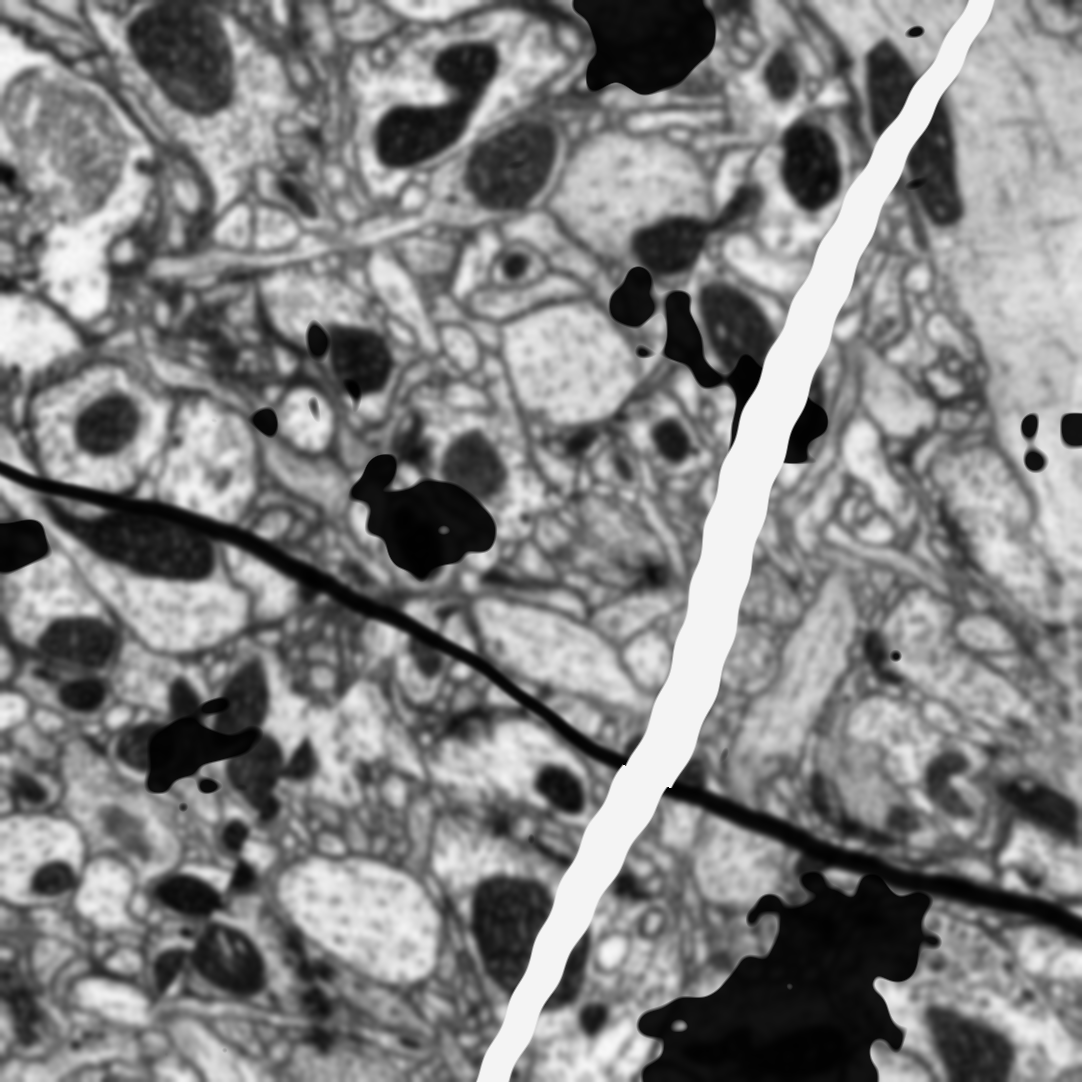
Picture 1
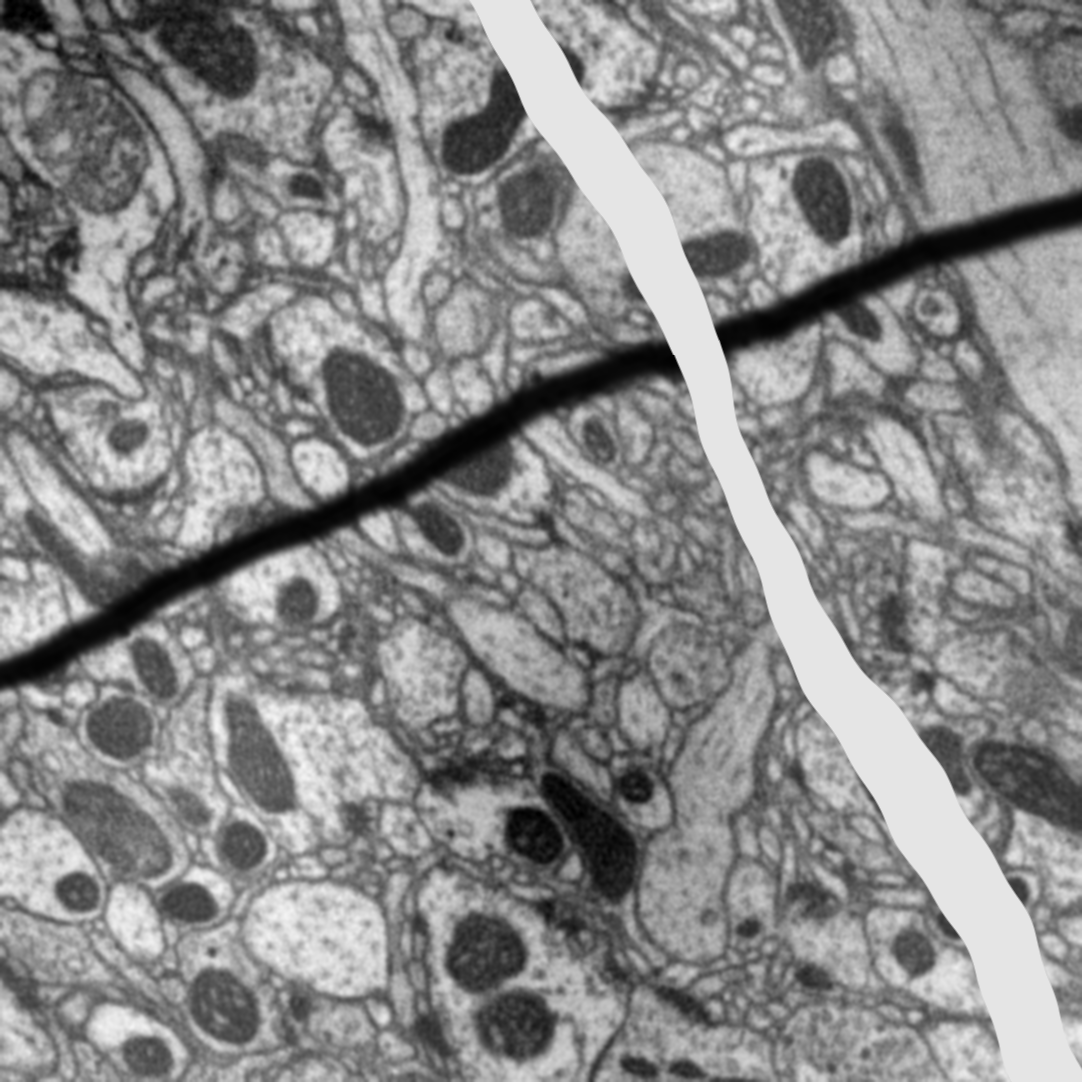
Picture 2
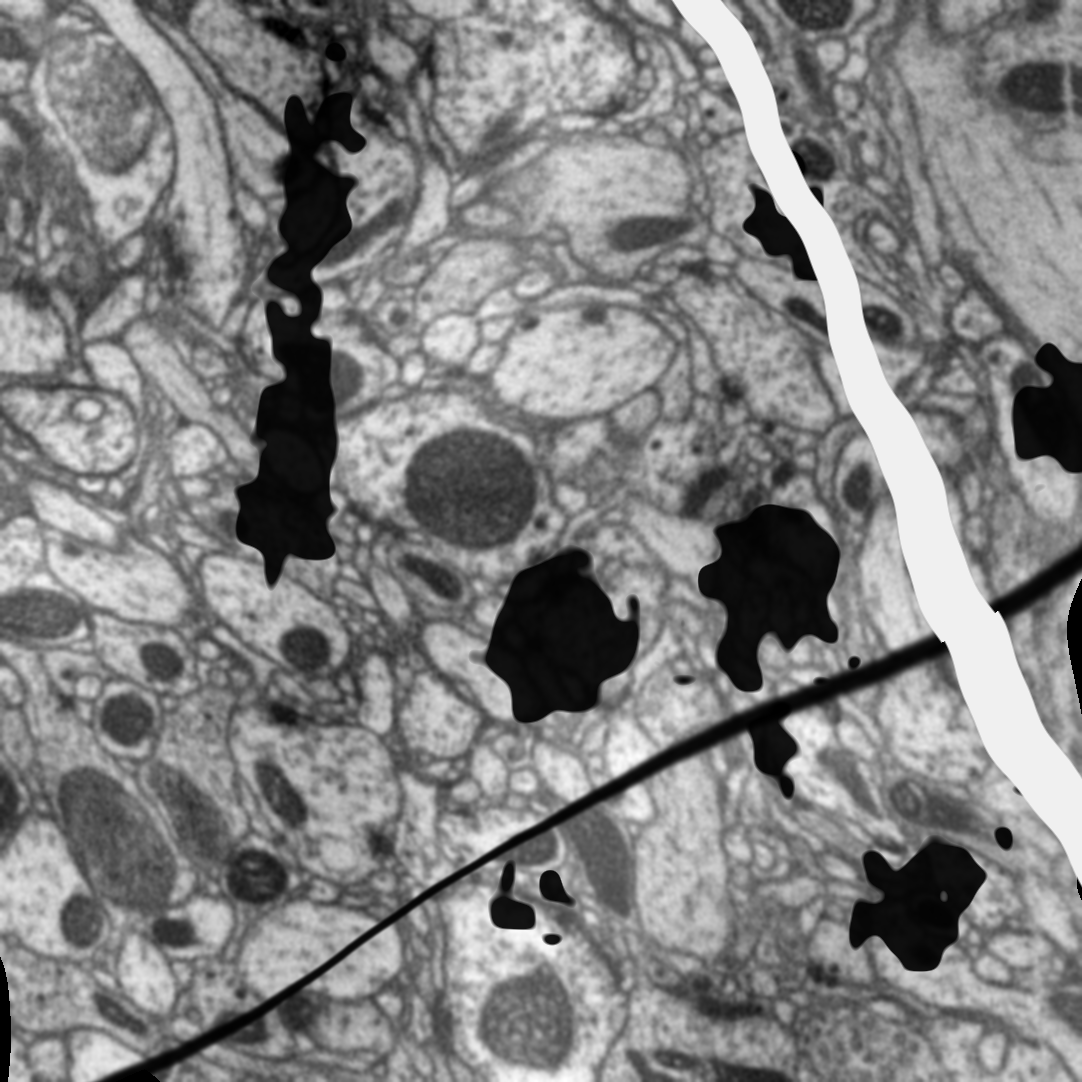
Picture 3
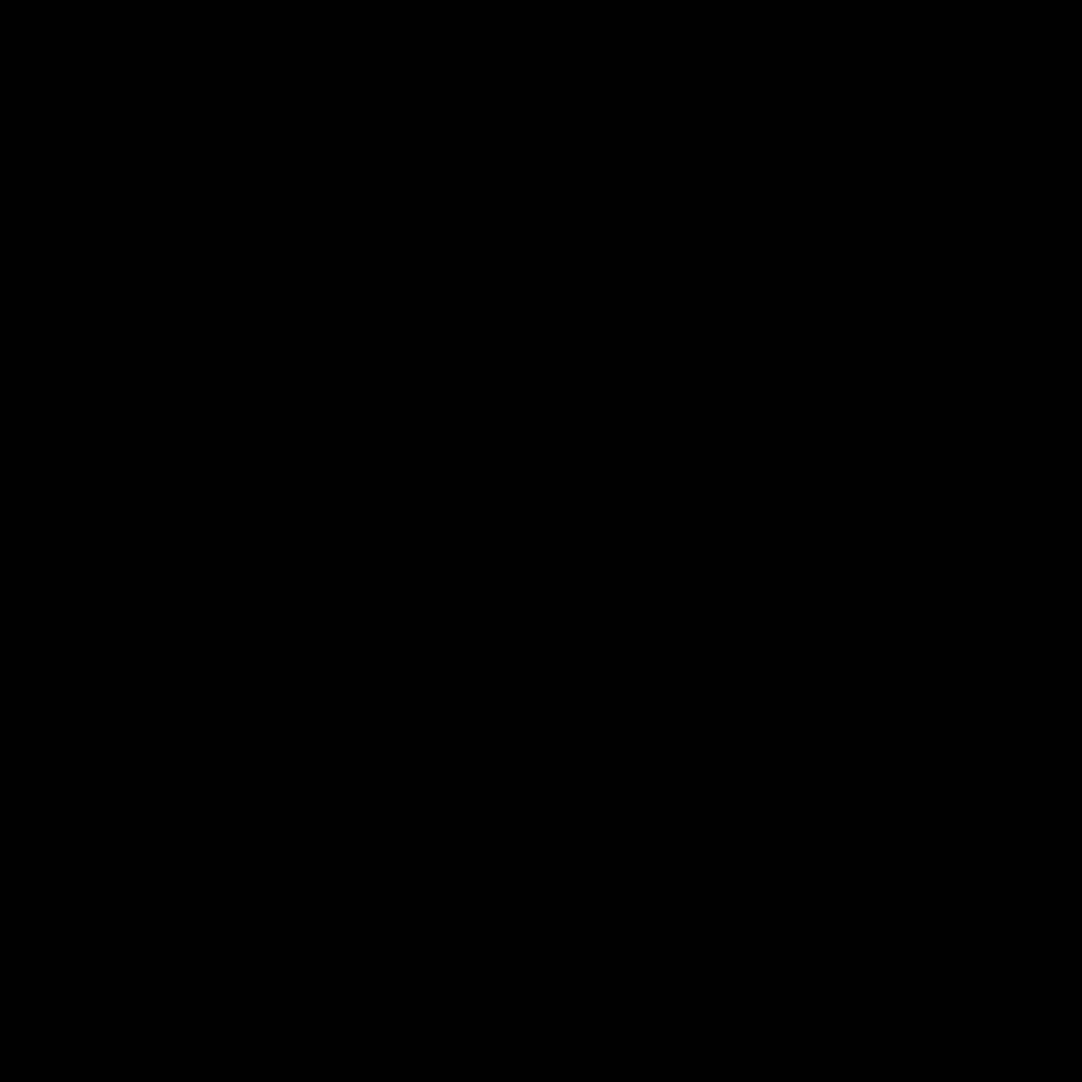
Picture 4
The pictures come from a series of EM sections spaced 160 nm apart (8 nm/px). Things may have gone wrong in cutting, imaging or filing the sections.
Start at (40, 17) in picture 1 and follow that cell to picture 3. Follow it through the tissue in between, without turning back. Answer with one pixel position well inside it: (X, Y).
(262, 157)

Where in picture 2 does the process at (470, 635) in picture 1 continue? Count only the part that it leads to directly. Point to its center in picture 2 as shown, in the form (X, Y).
(478, 706)

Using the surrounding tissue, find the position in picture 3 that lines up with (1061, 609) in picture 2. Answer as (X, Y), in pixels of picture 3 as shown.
(1034, 624)

